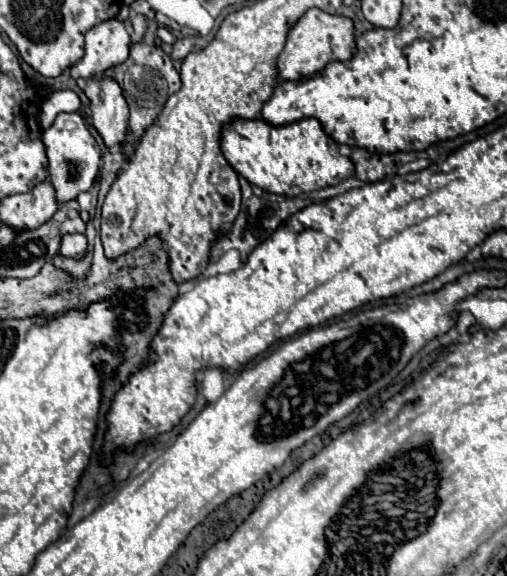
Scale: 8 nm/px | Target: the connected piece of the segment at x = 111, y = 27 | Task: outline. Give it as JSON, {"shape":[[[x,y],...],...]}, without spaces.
{"shape":[[[116,18],[100,22],[88,30],[88,48],[80,62],[70,68],[70,76],[90,78],[102,74],[106,68],[122,64],[128,58],[130,36],[122,22]]]}

